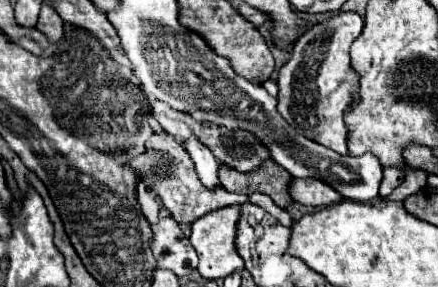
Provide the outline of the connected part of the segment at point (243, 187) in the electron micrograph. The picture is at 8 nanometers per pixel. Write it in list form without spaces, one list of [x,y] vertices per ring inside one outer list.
[[[267,160],[267,164],[263,164],[263,168],[251,172],[251,174],[241,174],[241,172],[235,172],[233,168],[221,166],[219,180],[221,180],[223,188],[229,192],[267,194],[281,208],[287,208],[293,202],[287,192],[291,174],[283,168],[279,168],[279,164],[275,164],[273,160]]]

